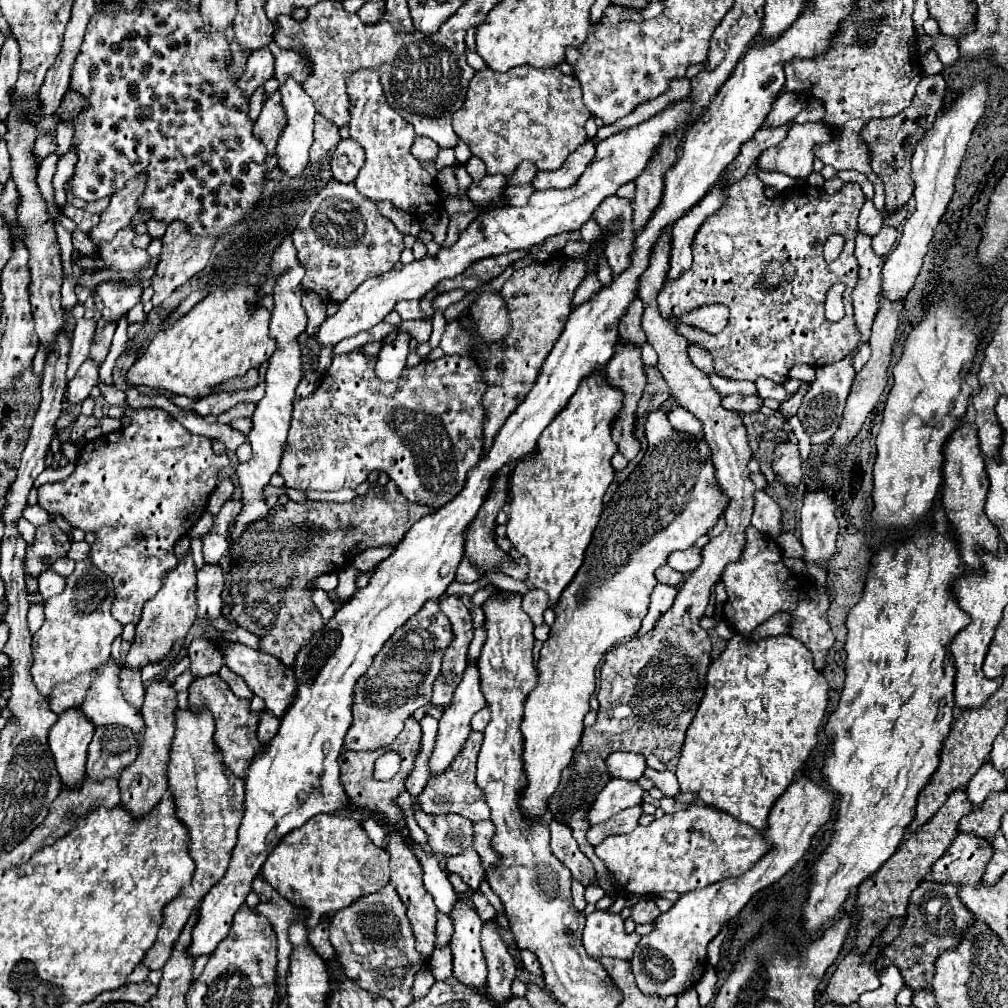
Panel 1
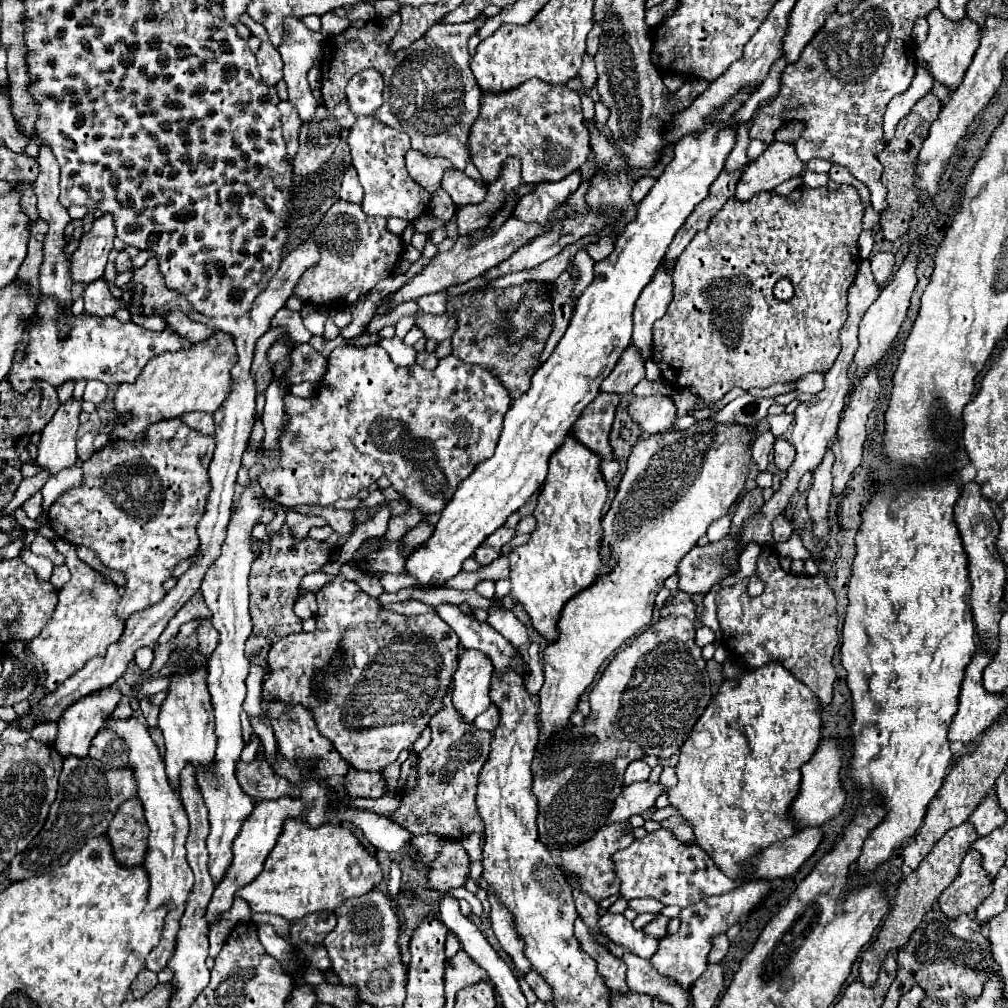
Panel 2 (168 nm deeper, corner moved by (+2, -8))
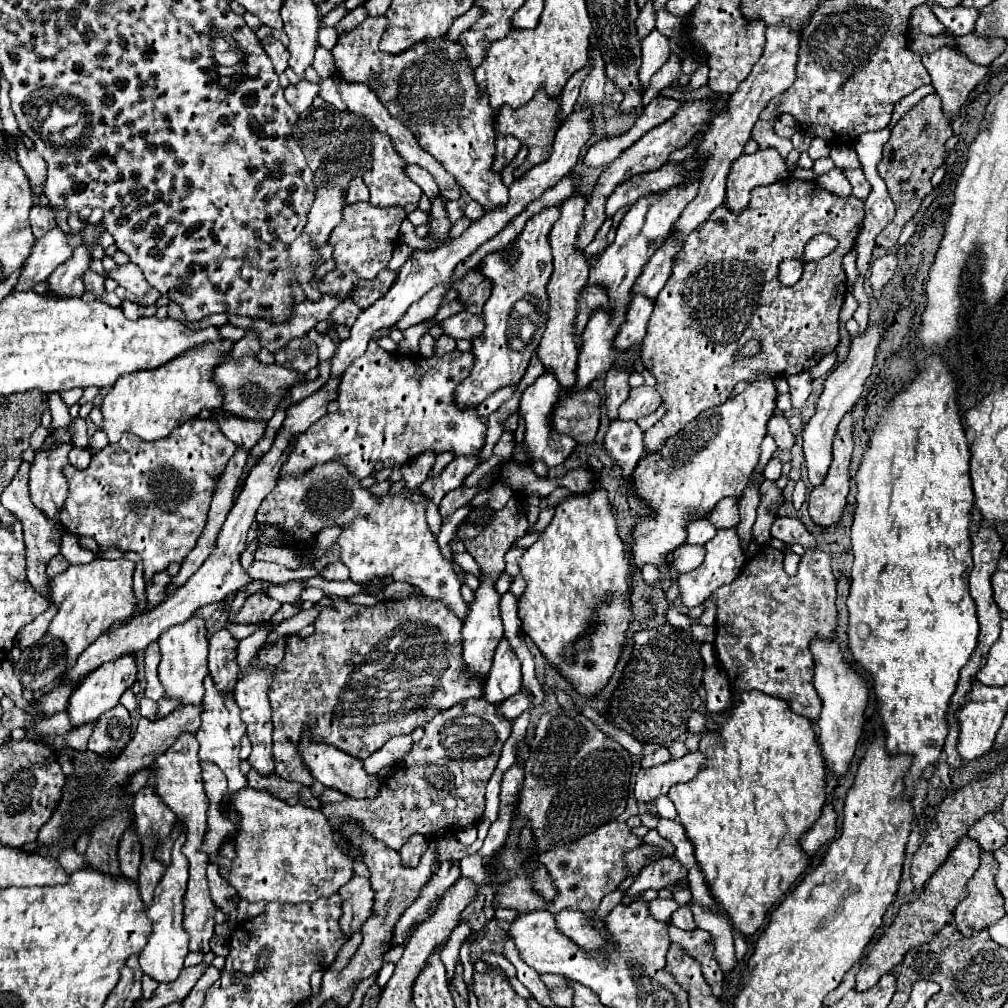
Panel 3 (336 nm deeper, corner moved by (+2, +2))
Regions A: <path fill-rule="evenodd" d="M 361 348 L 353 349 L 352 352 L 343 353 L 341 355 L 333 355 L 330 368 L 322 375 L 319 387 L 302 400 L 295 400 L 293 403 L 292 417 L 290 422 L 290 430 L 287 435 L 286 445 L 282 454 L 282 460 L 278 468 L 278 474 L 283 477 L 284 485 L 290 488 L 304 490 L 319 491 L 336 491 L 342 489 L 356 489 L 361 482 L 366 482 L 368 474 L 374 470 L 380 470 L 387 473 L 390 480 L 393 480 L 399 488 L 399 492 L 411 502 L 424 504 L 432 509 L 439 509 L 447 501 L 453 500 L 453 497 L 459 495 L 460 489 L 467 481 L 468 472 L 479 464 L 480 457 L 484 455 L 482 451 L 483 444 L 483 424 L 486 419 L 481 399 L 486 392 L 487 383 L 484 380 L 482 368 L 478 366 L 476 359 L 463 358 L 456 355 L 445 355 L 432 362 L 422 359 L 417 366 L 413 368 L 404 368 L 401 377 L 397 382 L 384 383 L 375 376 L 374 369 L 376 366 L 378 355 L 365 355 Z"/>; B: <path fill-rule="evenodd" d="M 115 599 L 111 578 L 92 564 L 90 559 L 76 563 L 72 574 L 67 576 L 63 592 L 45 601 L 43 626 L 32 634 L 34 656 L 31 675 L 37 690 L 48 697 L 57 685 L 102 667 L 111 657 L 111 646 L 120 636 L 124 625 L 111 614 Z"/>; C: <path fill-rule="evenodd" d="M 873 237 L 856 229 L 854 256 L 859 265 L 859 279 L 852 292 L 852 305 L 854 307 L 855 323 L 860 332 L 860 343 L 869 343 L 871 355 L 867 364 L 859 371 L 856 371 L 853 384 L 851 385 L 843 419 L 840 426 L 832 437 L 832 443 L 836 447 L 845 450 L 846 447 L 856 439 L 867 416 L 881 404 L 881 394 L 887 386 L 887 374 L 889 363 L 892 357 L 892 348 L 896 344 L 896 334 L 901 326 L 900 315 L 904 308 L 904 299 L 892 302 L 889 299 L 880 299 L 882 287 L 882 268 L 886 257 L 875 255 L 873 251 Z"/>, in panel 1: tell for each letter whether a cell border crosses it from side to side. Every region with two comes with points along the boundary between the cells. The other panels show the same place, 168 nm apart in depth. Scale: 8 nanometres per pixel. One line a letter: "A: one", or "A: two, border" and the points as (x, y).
A: one
B: one
C: two, border (880, 299), (879, 307), (872, 319), (868, 342)

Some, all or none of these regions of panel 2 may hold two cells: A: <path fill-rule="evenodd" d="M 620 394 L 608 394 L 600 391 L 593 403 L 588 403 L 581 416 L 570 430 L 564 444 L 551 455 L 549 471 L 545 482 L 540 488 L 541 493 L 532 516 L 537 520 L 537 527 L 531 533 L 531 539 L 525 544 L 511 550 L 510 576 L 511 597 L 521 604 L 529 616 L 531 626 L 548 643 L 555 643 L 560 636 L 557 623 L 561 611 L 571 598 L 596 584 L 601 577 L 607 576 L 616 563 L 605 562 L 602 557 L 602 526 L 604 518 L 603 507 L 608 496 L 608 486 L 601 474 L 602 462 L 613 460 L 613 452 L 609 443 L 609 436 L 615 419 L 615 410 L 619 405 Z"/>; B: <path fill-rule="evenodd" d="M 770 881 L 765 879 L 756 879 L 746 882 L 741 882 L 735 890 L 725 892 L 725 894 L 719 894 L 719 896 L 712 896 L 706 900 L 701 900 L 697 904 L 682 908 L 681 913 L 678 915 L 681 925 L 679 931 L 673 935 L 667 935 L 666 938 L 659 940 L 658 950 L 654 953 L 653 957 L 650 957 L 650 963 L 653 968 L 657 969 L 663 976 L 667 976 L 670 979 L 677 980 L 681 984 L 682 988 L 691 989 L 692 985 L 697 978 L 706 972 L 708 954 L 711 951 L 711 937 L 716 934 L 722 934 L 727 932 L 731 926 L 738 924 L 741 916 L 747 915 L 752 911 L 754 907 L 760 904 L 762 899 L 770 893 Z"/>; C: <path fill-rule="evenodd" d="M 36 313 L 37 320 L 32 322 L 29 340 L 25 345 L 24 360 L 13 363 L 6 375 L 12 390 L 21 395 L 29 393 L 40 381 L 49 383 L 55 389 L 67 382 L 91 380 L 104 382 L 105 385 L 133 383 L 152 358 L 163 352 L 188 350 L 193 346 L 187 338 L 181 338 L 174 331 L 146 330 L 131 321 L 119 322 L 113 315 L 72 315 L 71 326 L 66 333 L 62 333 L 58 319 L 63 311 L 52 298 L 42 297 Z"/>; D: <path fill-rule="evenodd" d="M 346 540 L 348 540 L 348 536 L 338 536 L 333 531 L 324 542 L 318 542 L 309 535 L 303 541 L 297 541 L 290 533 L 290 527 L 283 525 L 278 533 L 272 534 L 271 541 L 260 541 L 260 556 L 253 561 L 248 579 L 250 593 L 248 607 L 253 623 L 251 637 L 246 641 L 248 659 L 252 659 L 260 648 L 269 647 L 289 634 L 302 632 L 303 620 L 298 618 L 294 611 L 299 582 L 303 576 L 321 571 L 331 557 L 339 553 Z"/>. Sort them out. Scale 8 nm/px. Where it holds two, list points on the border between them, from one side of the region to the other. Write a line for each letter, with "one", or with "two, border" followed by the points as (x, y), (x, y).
A: two, border (569, 433), (590, 451), (593, 451), (602, 461)
B: one
C: one
D: one

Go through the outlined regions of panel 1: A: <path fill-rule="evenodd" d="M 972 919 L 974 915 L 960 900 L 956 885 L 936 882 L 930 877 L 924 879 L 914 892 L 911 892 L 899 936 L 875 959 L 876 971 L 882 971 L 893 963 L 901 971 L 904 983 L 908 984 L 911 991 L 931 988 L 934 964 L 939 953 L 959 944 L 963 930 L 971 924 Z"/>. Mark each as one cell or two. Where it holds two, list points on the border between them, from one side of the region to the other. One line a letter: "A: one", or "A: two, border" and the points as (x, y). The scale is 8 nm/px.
A: one

